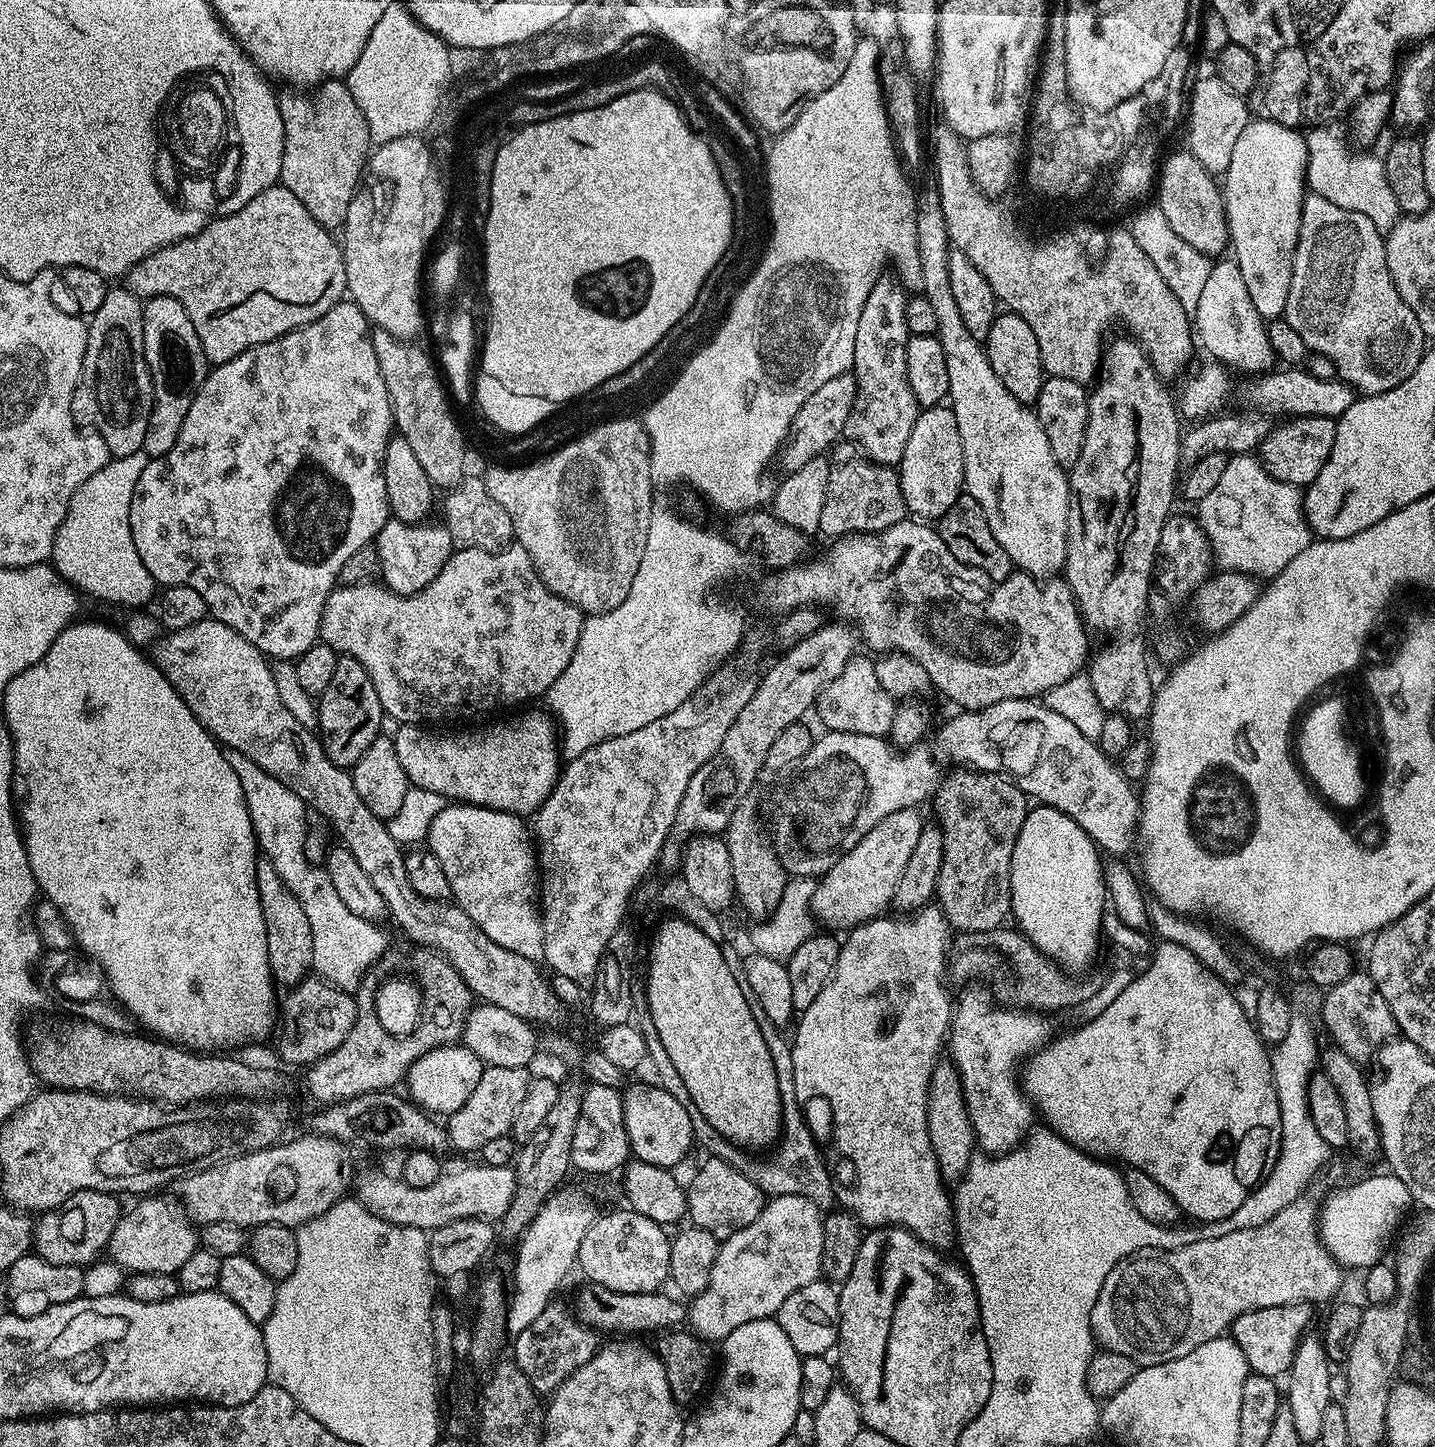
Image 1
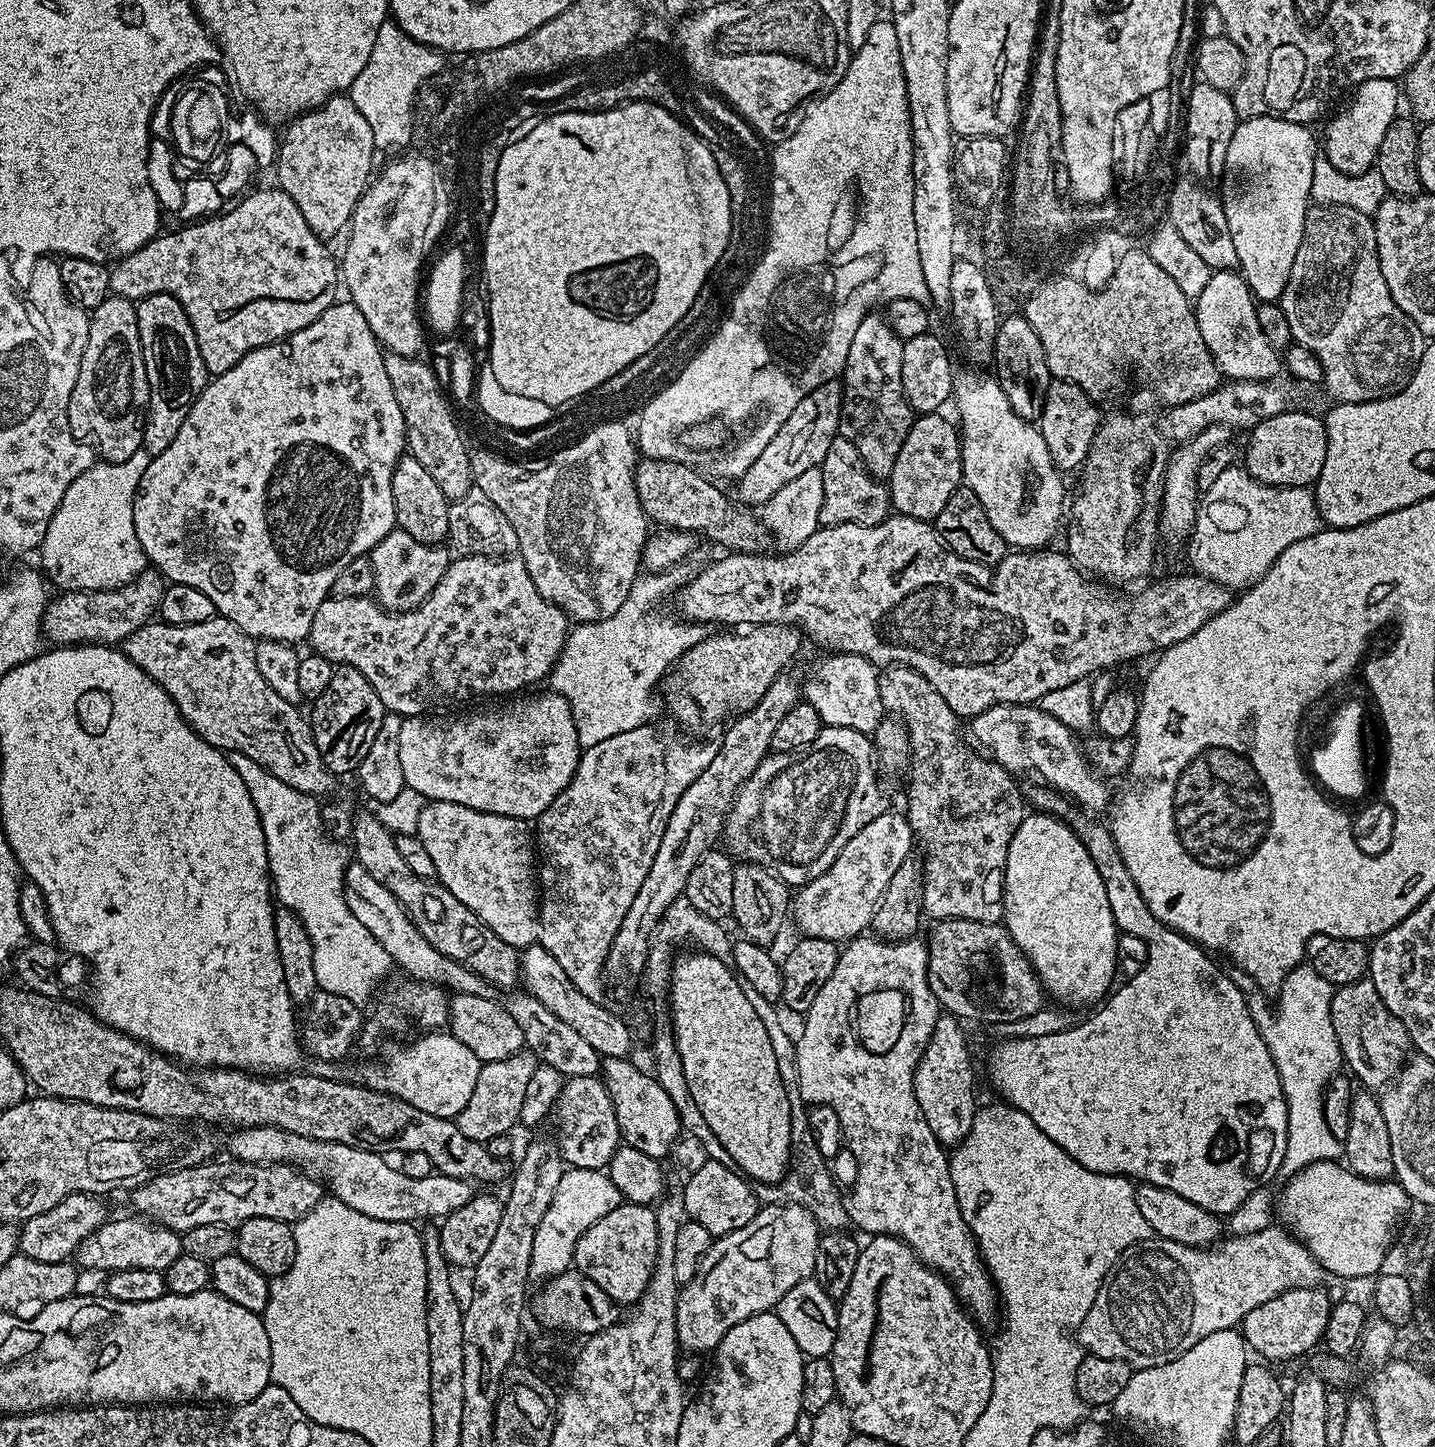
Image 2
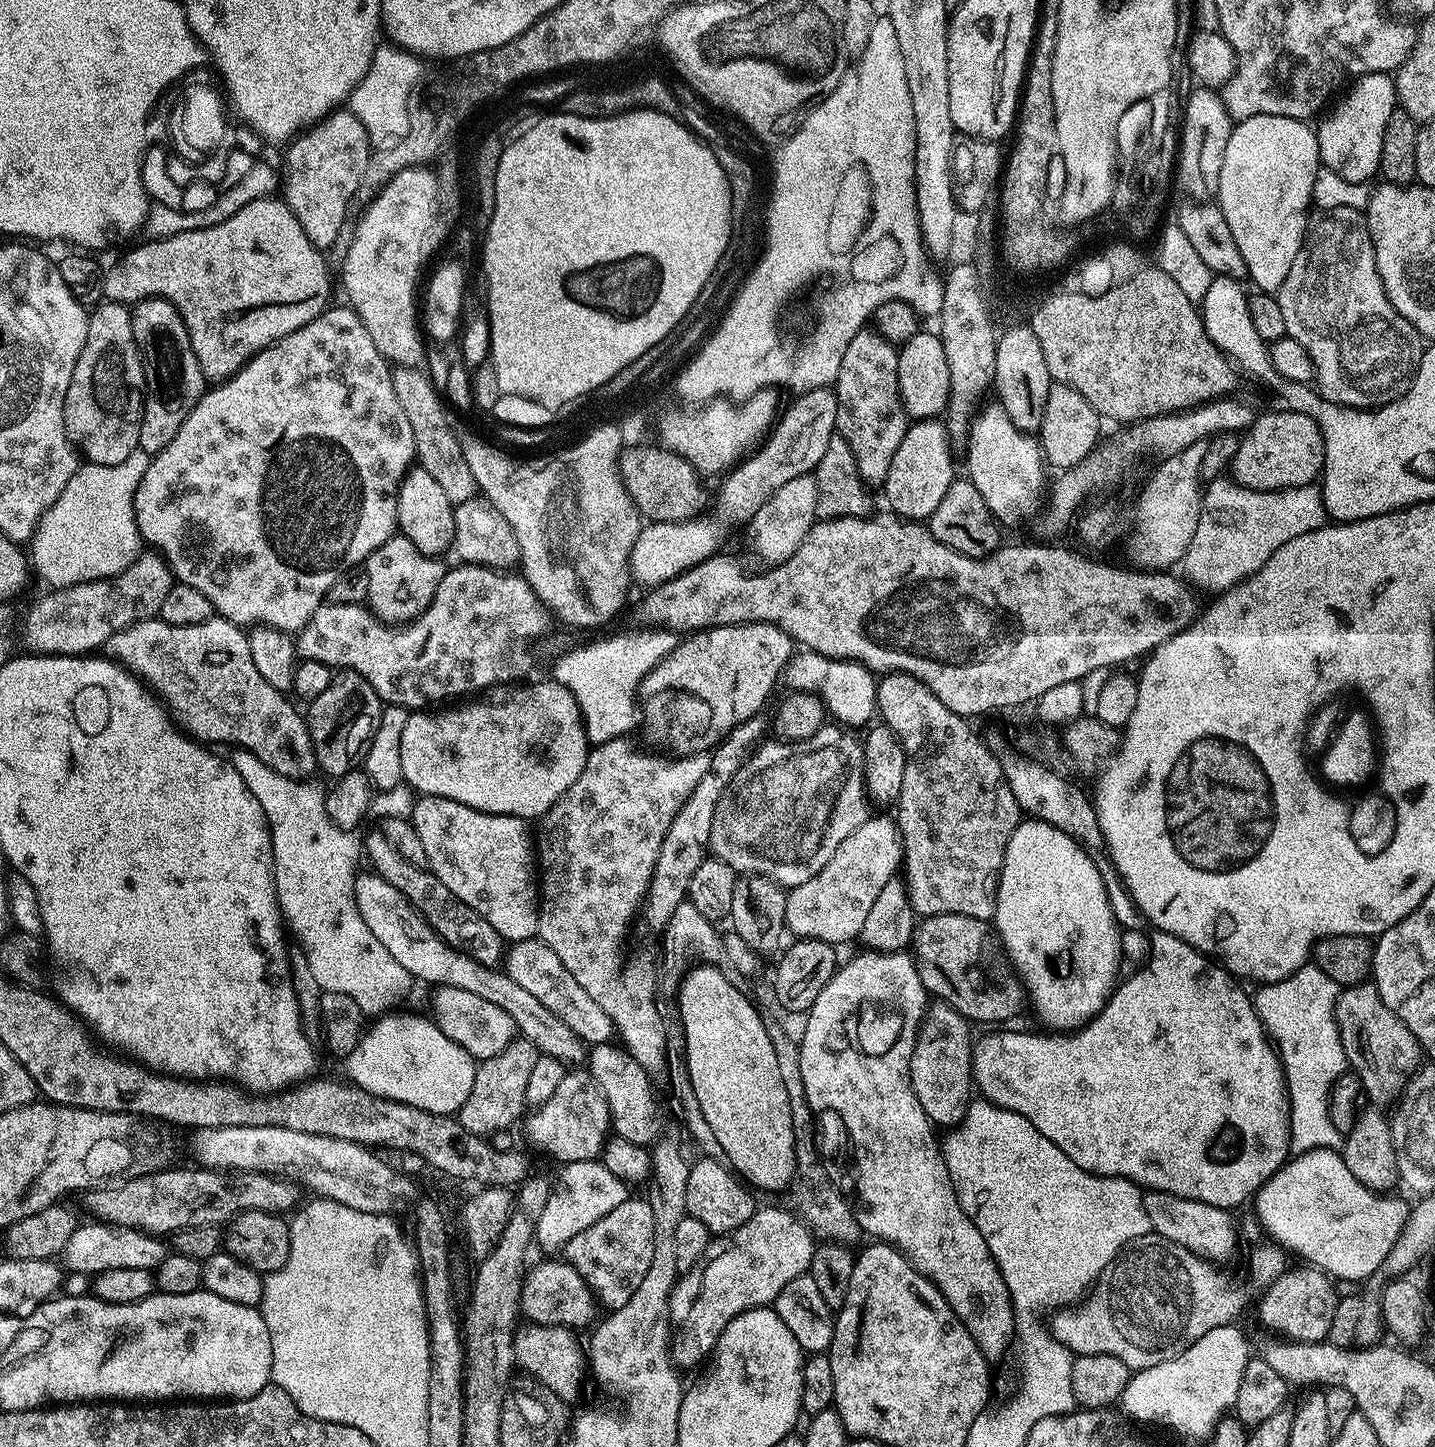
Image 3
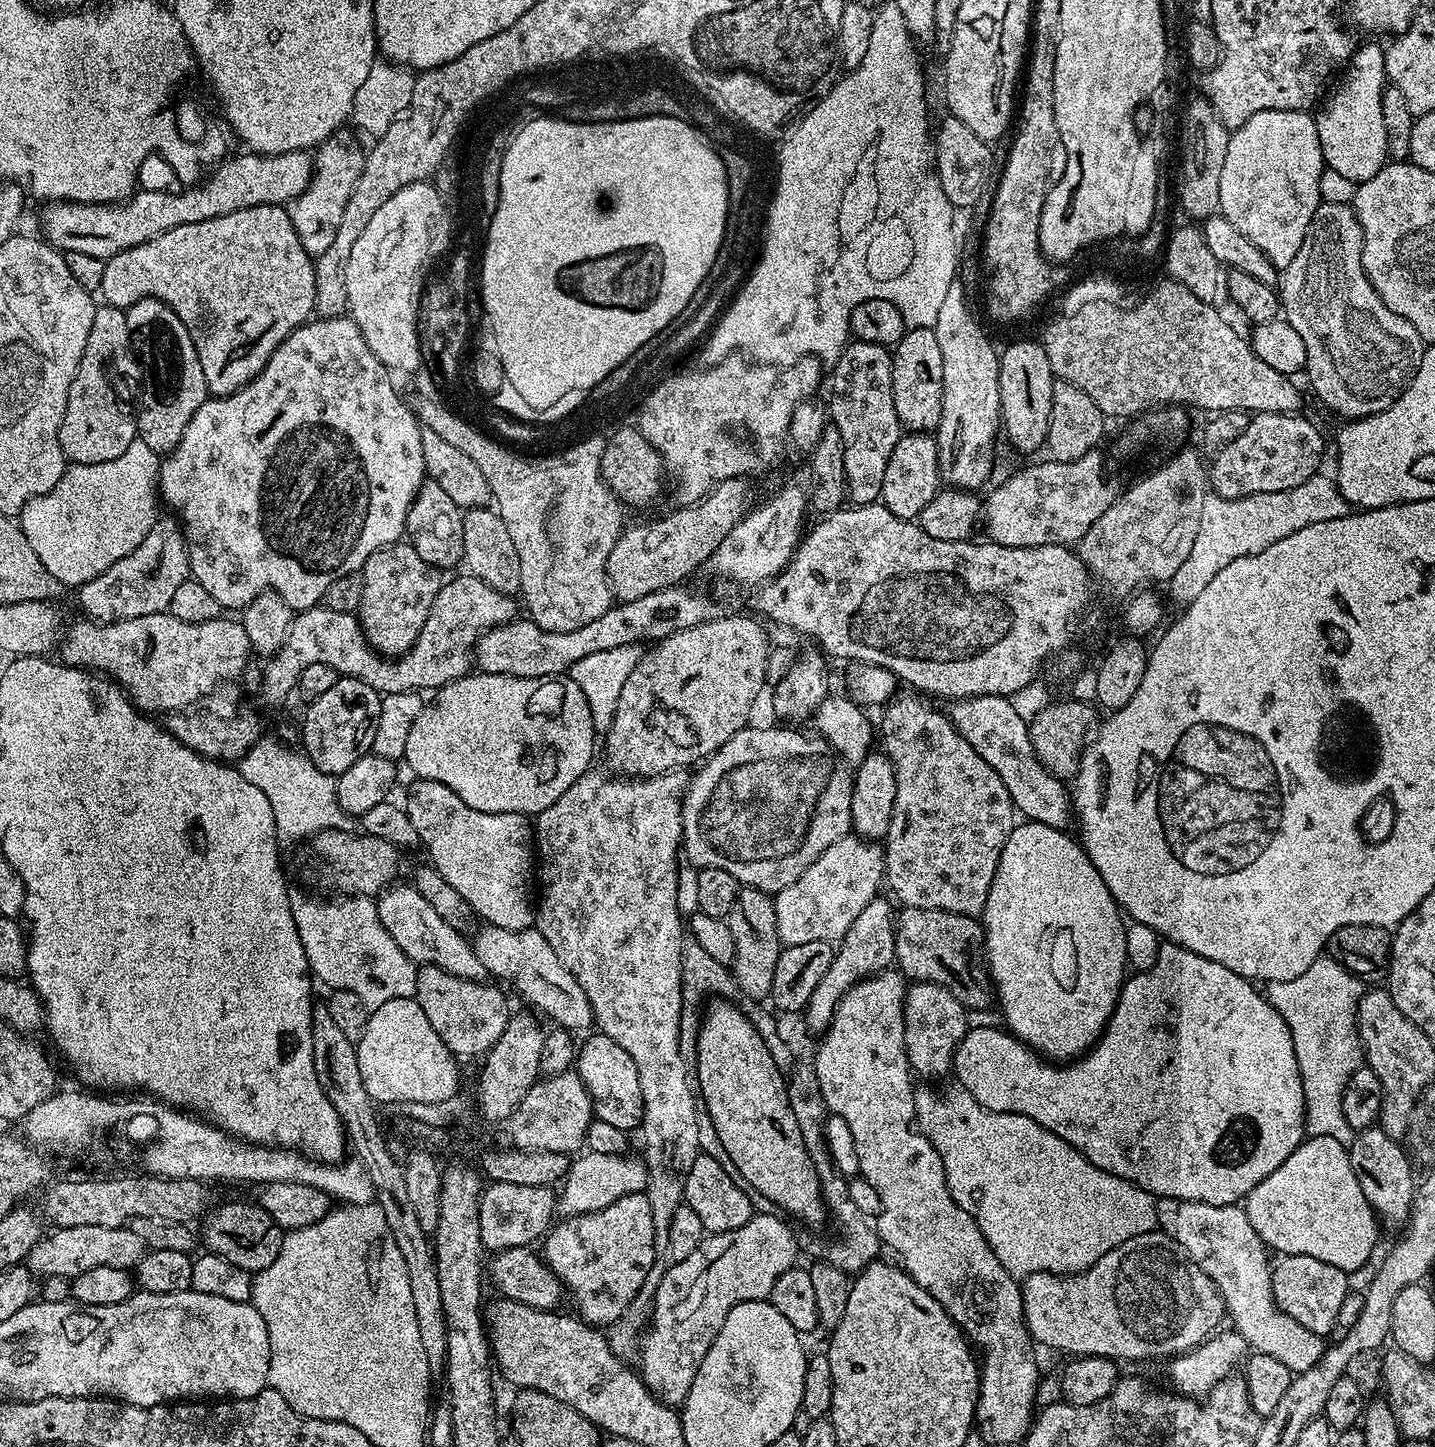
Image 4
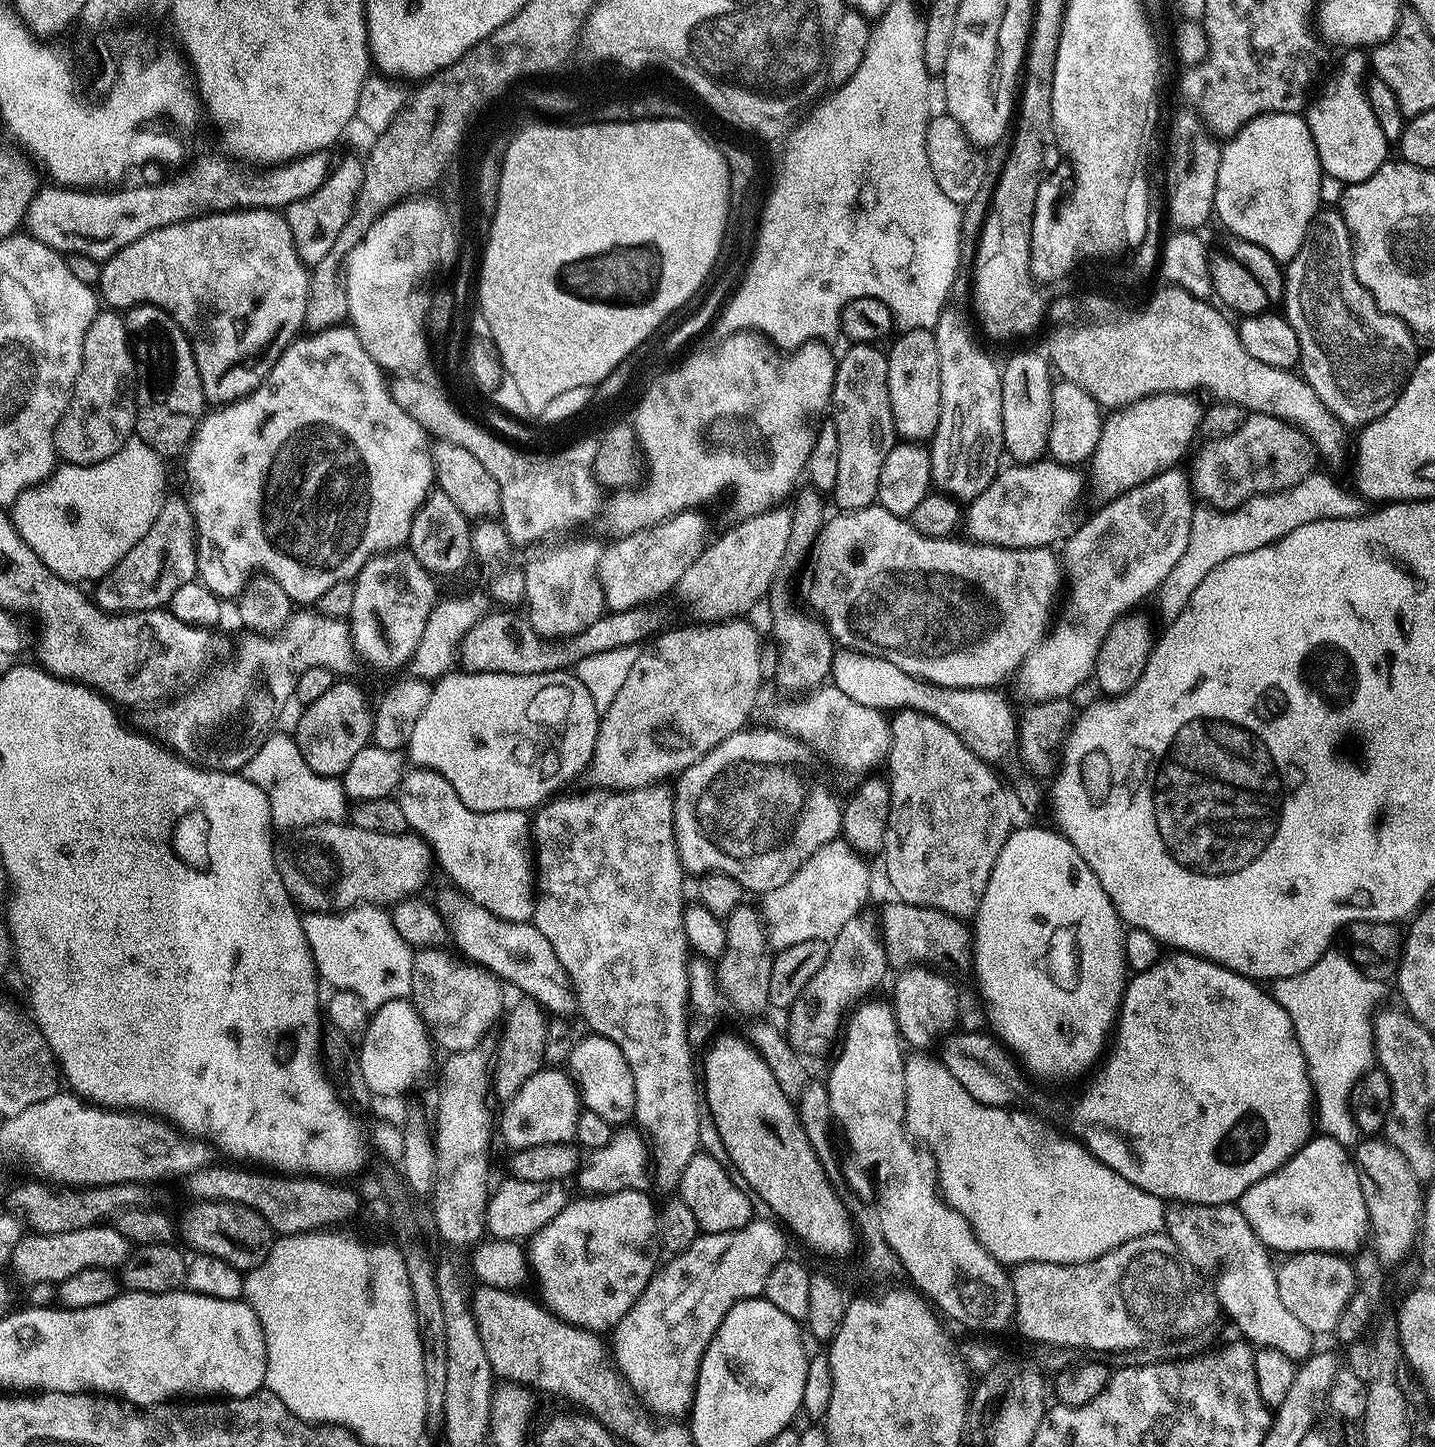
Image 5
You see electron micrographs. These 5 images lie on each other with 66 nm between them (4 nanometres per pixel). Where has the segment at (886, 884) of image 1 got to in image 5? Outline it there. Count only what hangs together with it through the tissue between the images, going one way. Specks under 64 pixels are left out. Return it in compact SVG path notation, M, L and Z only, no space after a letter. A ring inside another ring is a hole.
M842 838L831 840L826 846L822 846L811 856L809 860L803 861L793 871L792 877L788 882L779 882L775 885L776 888L772 888L764 896L764 901L758 904L758 911L762 917L764 923L764 935L767 937L769 949L779 950L786 946L794 946L798 942L810 942L811 940L827 940L831 941L838 934L838 930L842 930L842 926L846 926L846 922L850 922L850 918L860 916L862 910L860 907L868 900L868 868L864 865L865 860L859 853L853 851L851 847Z

